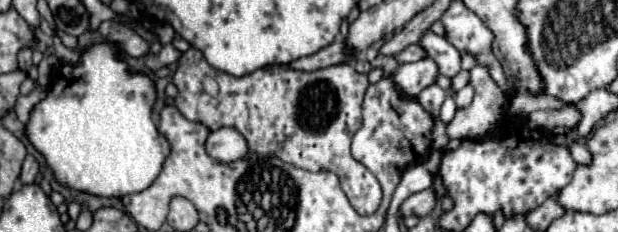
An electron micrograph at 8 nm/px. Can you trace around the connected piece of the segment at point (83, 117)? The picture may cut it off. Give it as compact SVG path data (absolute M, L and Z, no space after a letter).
M97 44L83 52L81 64L73 66L75 78L57 78L49 96L31 110L31 120L27 124L31 144L45 156L57 182L103 198L123 198L125 194L145 190L157 178L169 154L167 140L151 120L151 108L157 96L153 80L143 74L131 74L127 64L115 58L115 52L117 48L113 44Z

